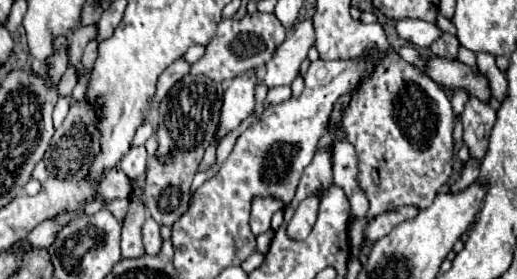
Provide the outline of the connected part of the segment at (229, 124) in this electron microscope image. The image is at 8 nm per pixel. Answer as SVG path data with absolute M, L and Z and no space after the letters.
M247 71L243 75L237 75L223 93L223 107L221 107L221 119L217 129L217 139L223 139L229 131L237 129L239 123L253 111L255 107L255 83L257 73Z

